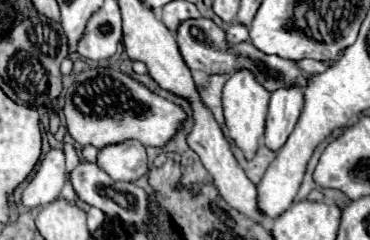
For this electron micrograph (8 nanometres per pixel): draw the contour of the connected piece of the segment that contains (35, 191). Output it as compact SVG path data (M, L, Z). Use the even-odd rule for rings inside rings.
M52 149L40 161L36 175L22 191L24 207L34 209L38 205L46 205L46 203L58 199L64 181L66 181L66 177L64 177L64 151Z

